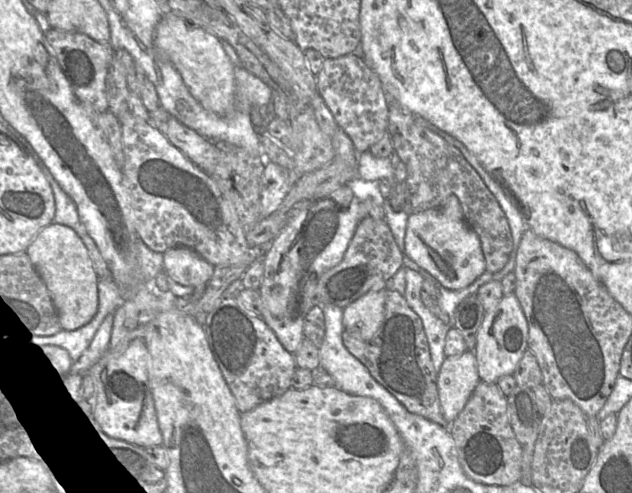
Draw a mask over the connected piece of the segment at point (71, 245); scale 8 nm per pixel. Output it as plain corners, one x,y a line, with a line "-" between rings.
51,223
37,234
26,254
52,296
62,328
75,331
90,323
99,309
99,277
75,230
67,225

